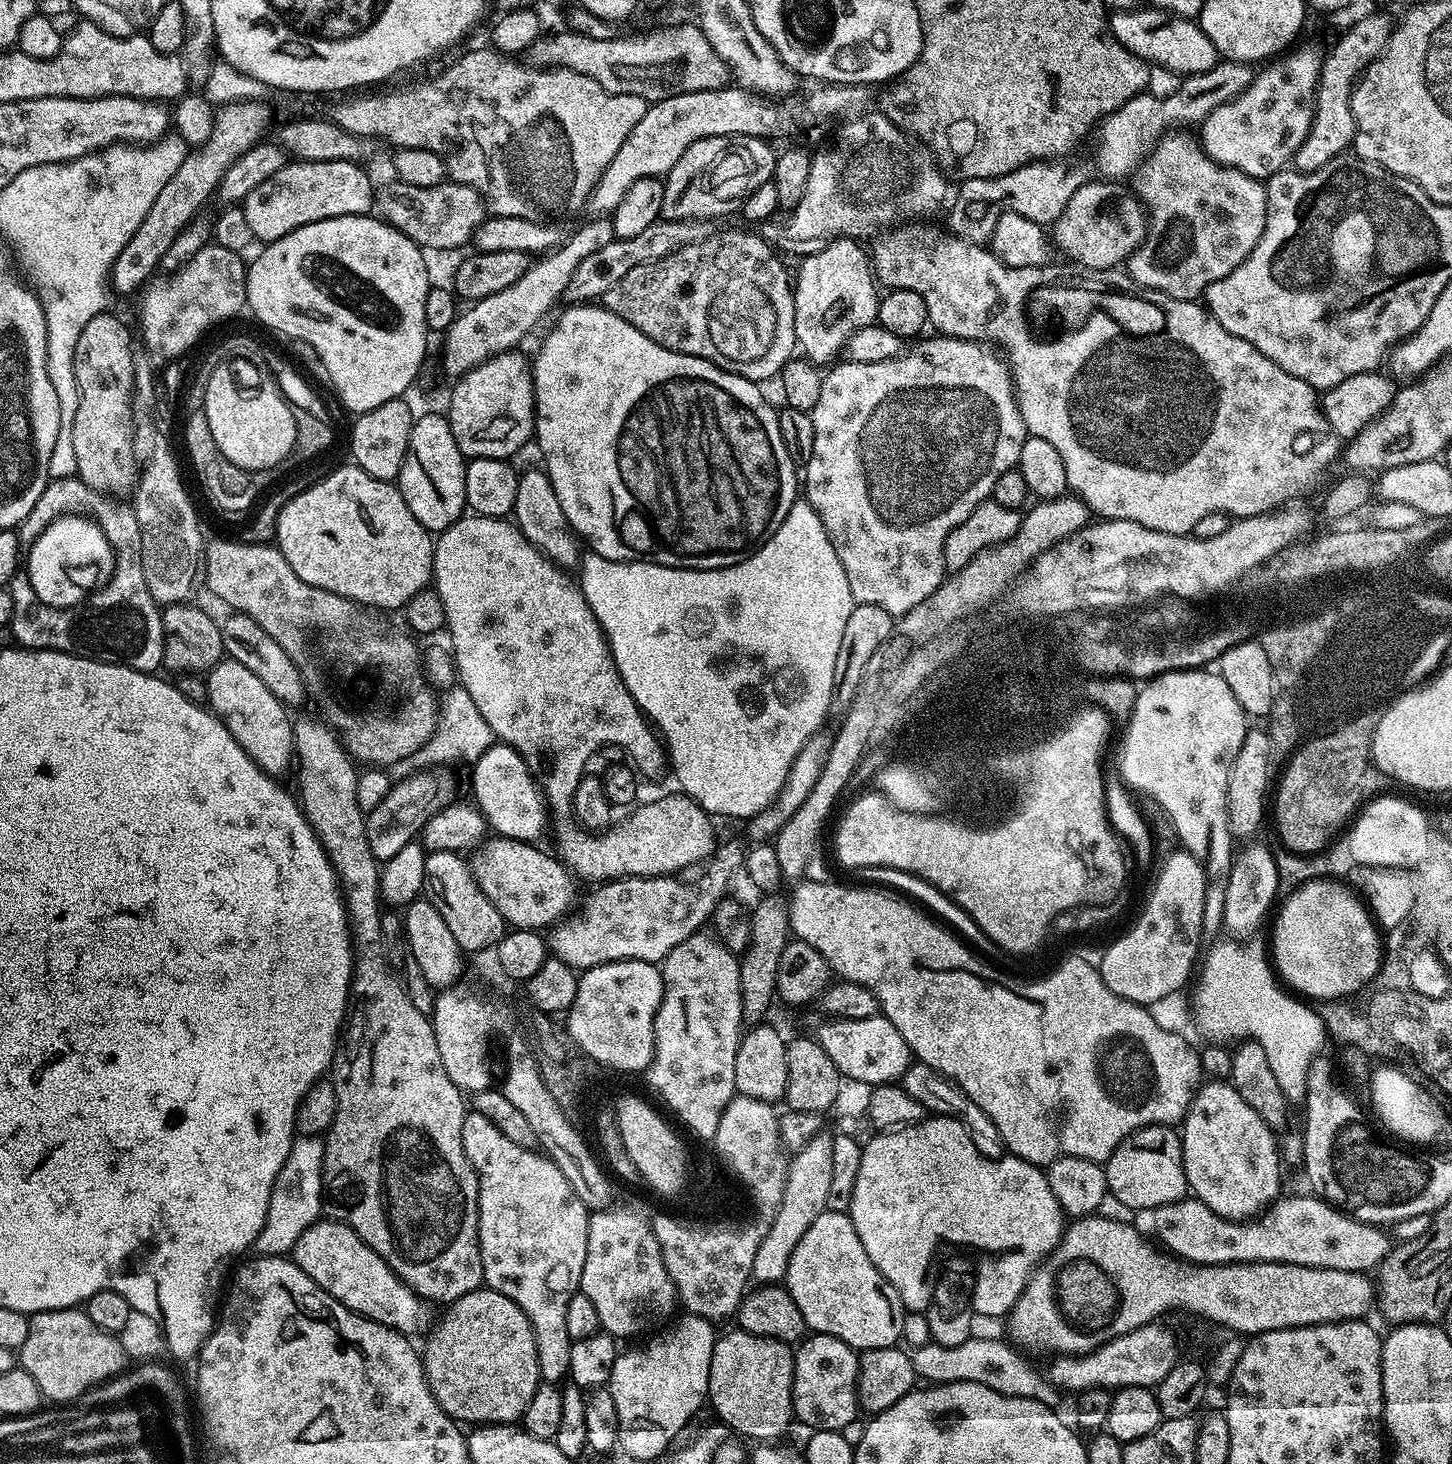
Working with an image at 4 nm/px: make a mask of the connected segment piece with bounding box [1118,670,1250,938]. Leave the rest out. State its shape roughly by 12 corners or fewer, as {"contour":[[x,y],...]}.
{"contour":[[1219,671],[1137,691],[1119,779],[1173,823],[1219,937],[1230,766],[1249,717]]}

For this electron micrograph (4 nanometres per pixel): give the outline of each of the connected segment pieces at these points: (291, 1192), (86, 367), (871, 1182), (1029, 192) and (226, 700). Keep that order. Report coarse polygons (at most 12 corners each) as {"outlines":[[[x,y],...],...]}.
{"outlines":[[[297,1135],[278,1172],[261,1256],[288,1256],[322,1216],[324,1140]],[[90,318],[74,346],[76,476],[131,489],[132,332]],[[937,1115],[863,1145],[850,1215],[909,1312],[932,1244],[1007,1317],[1060,1245],[1043,1167]],[[1064,158],[963,181],[949,233],[991,241],[998,218],[1055,225],[1086,180]],[[237,660],[208,669],[207,707],[255,764],[294,760],[285,702]]]}

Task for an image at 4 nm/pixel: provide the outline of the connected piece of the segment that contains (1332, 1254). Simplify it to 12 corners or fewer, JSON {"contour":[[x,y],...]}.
{"contour":[[1315,1194],[1228,1220],[1185,1198],[1135,1213],[1190,1264],[1365,1274],[1394,1248]]}

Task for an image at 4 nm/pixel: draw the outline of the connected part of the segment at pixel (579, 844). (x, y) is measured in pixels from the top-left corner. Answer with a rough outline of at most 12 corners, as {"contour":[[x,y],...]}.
{"contour":[[683,792],[601,834],[562,825],[577,877],[670,876],[718,847]]}

